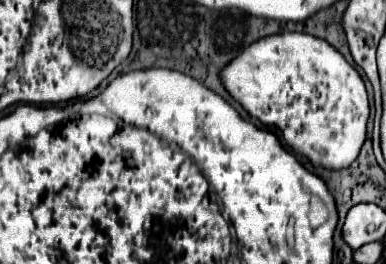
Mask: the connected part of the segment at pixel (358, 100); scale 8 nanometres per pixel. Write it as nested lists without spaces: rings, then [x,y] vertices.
[[[282,32],[282,36],[258,40],[222,70],[222,82],[234,100],[264,126],[280,130],[284,140],[314,164],[324,168],[346,168],[356,160],[356,152],[360,152],[360,144],[364,144],[366,138],[366,122],[370,116],[368,94],[360,74],[326,40],[316,40],[316,36],[300,32]]]

